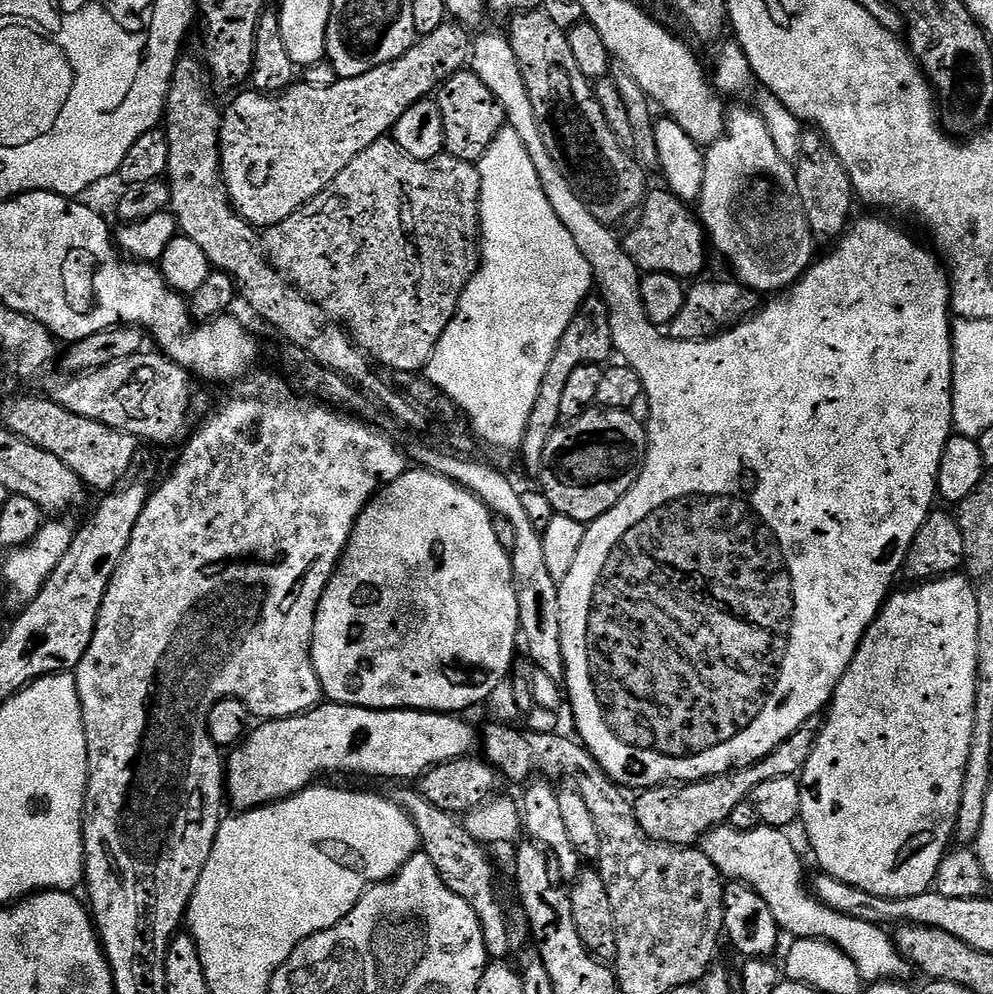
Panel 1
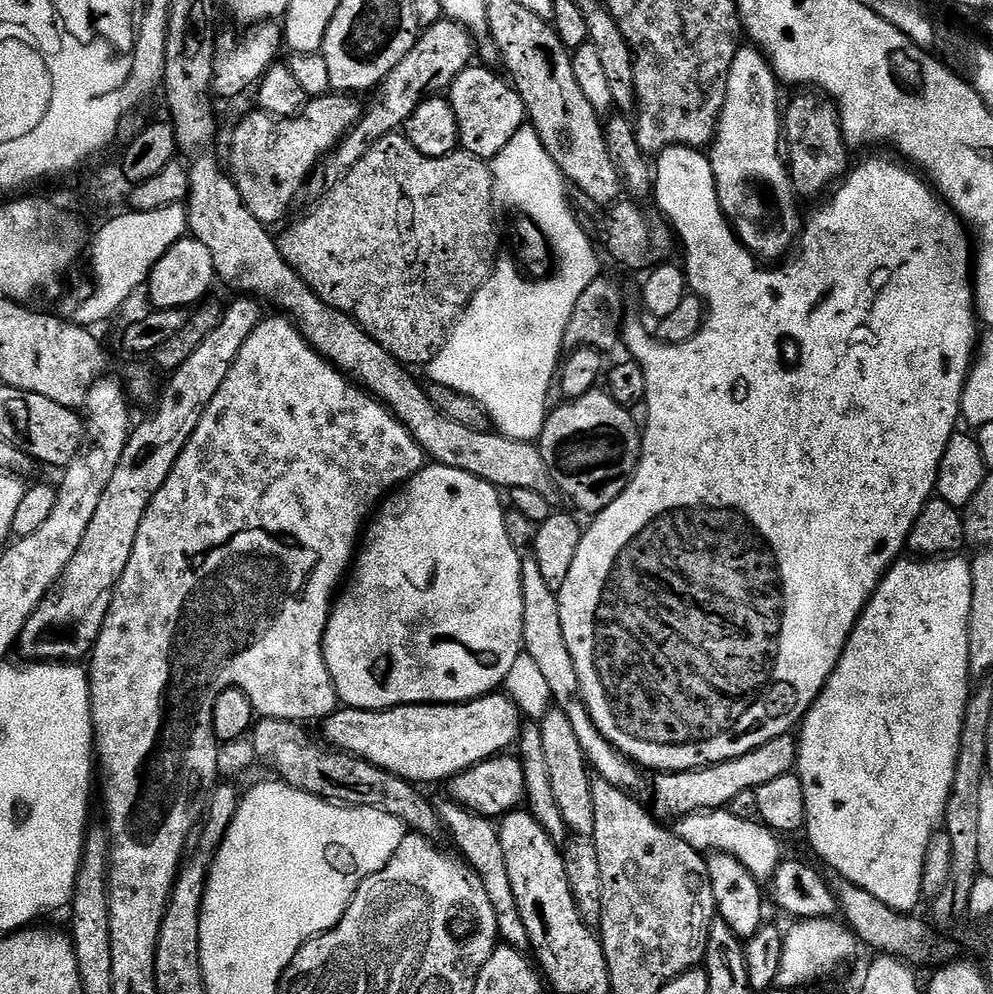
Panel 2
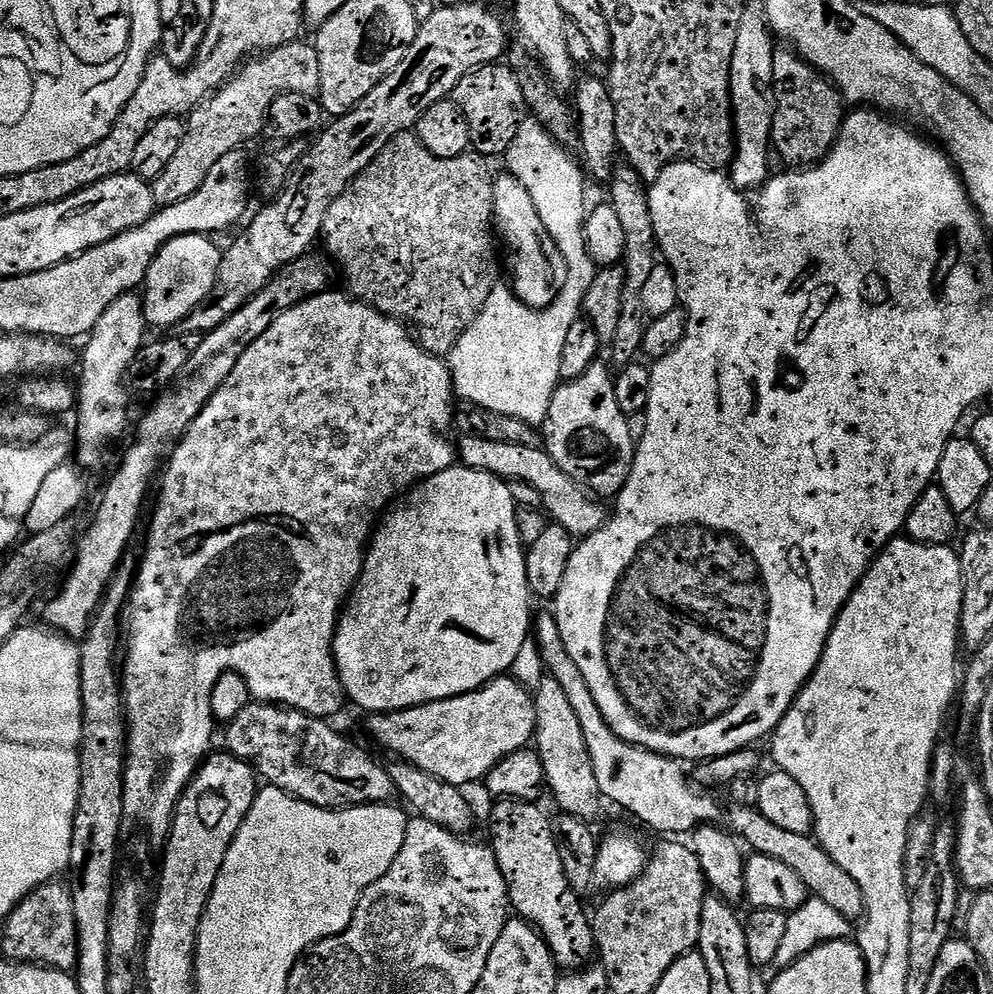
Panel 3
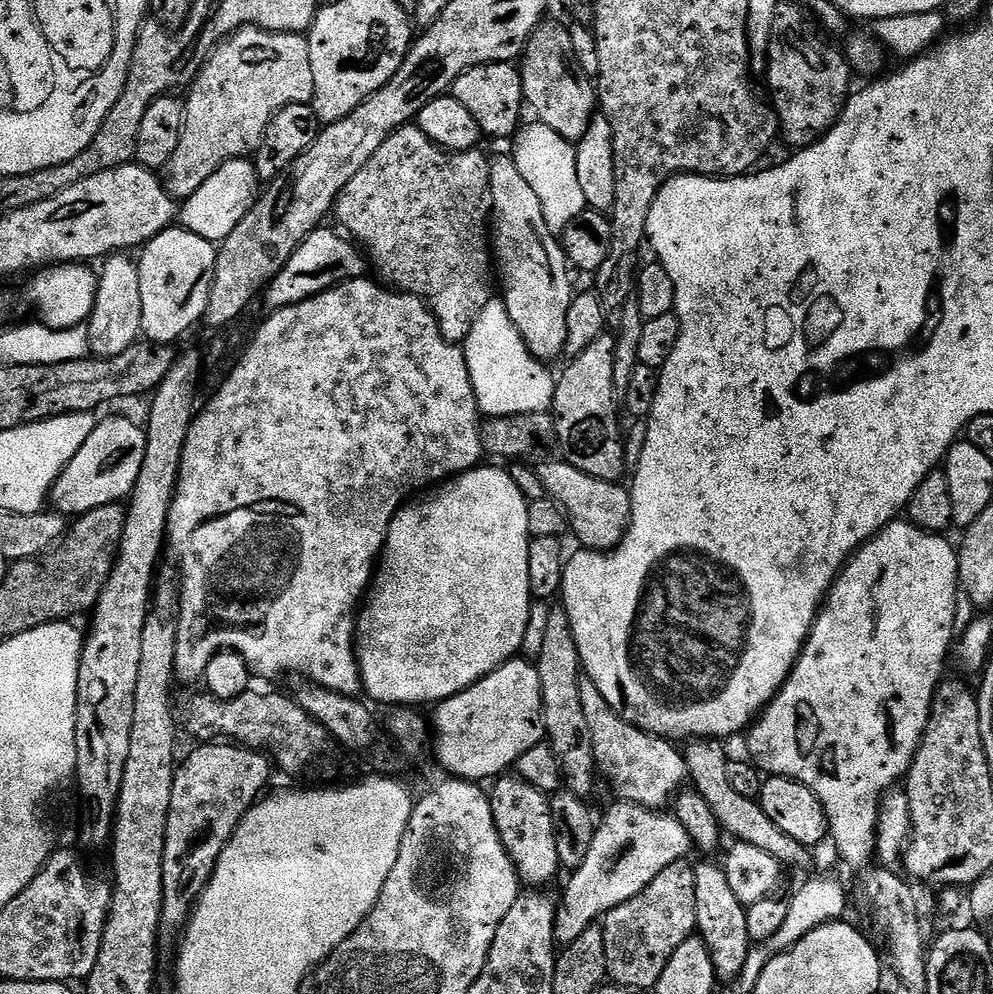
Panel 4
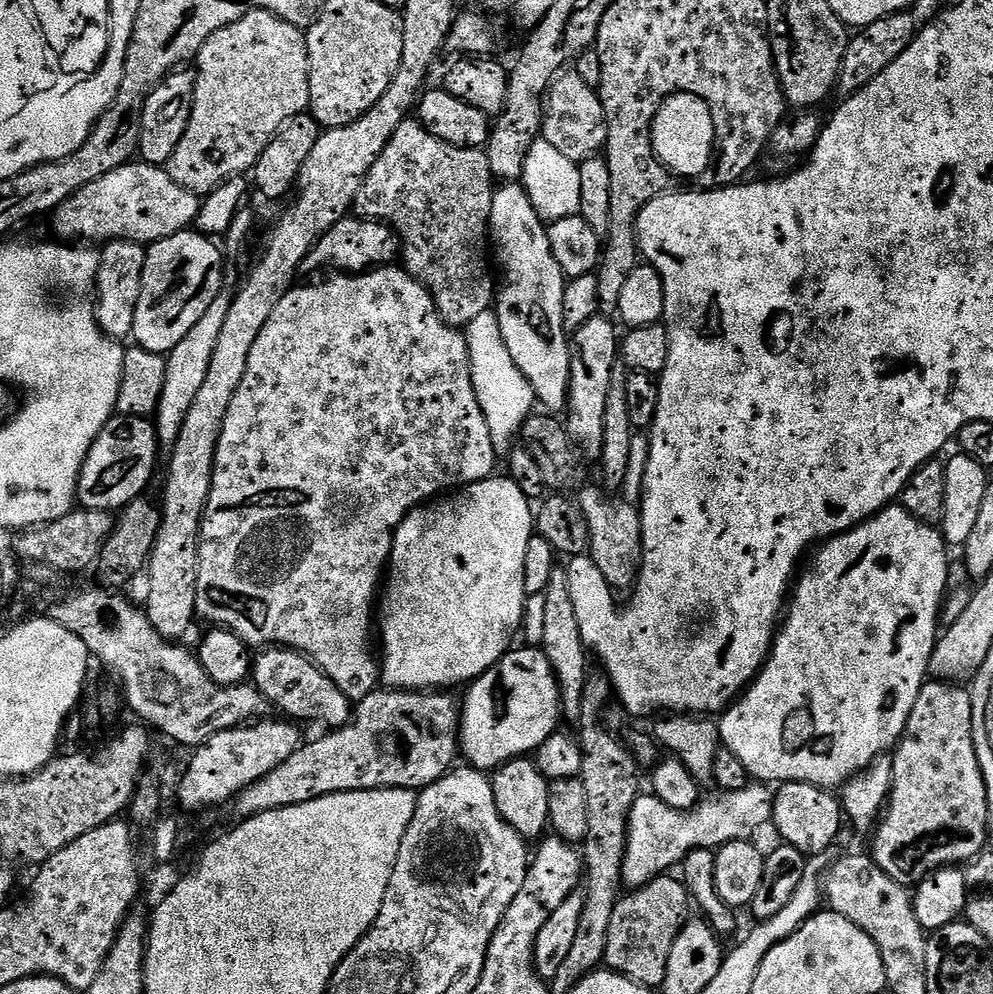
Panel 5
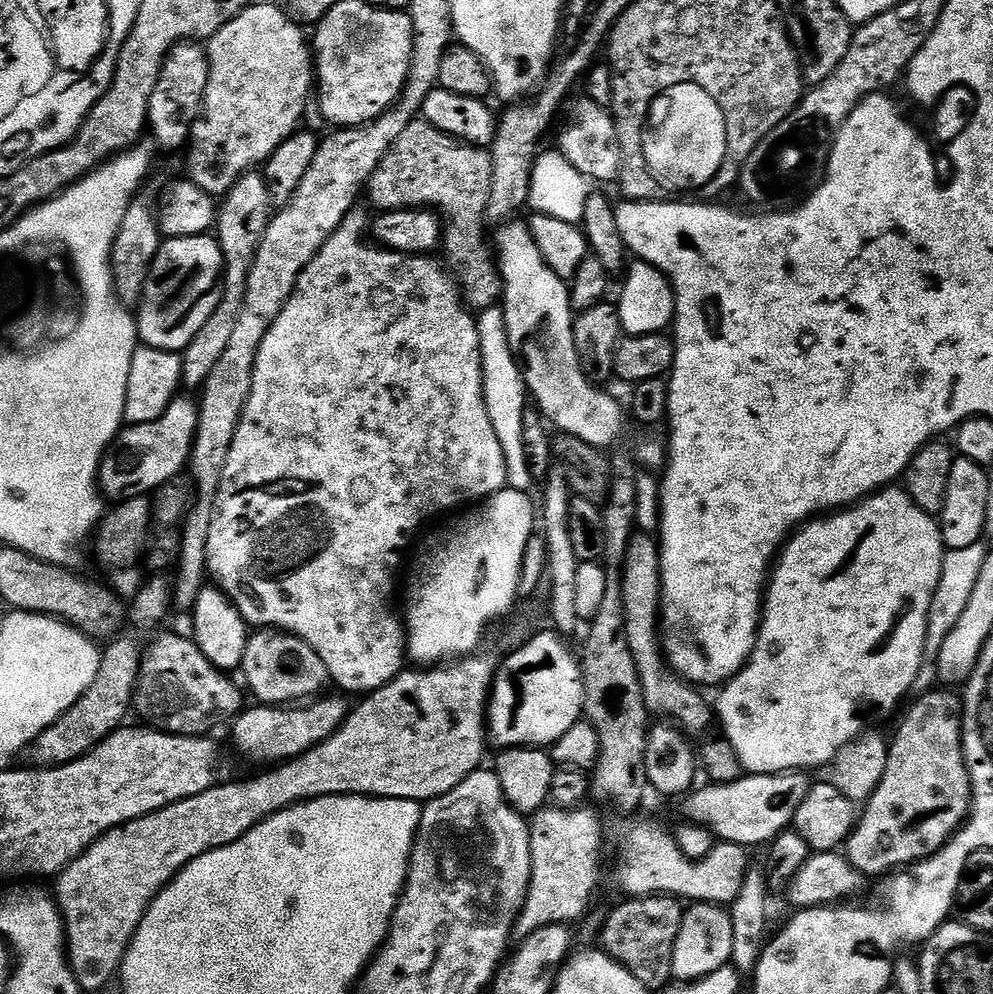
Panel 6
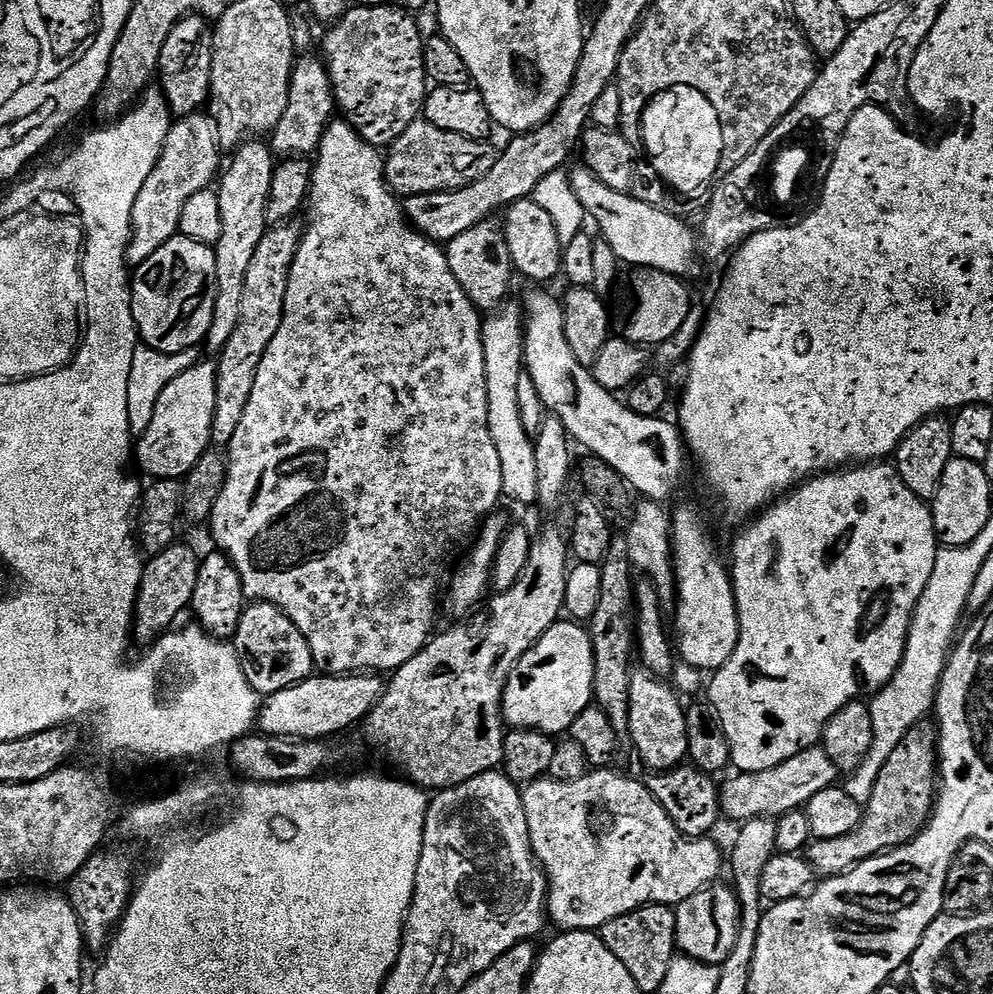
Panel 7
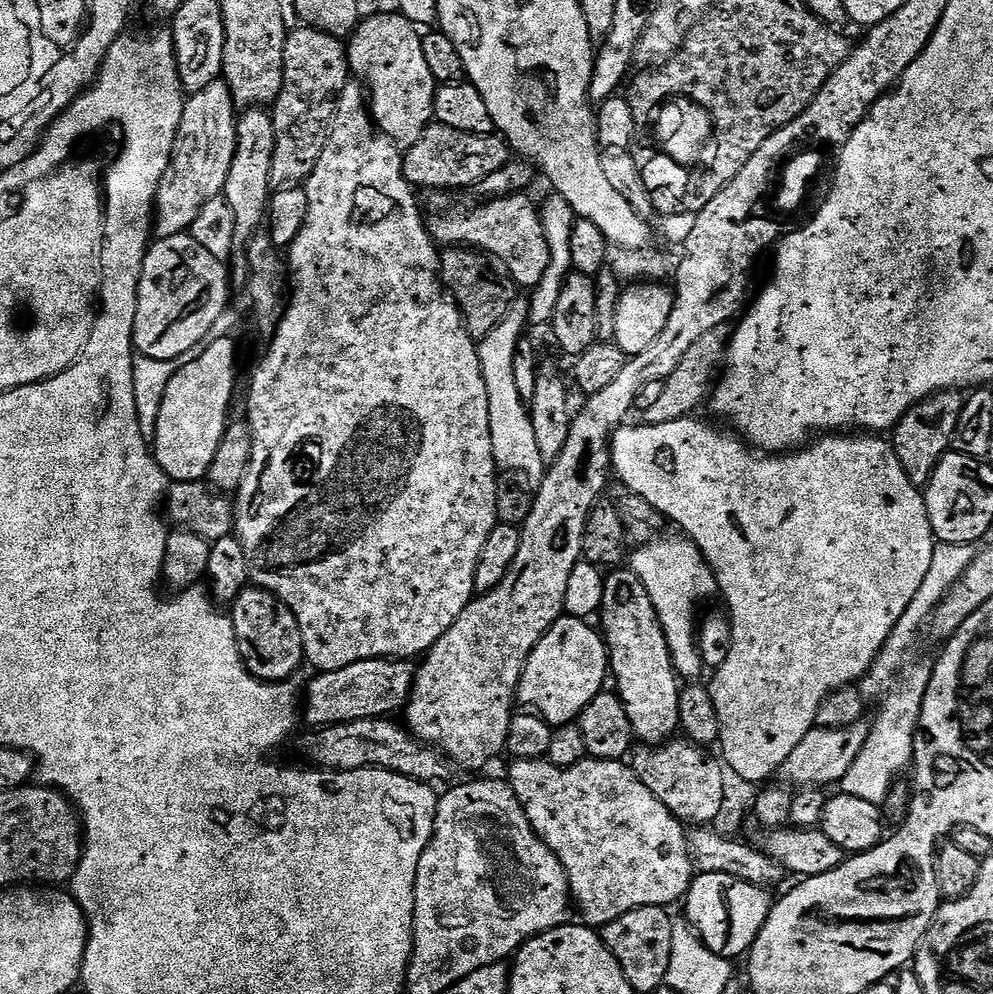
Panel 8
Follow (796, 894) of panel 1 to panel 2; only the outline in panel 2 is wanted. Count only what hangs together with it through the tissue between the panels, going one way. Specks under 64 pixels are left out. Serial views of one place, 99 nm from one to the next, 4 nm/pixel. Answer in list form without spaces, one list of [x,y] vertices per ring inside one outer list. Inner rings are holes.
[[[704,810],[699,814],[679,817],[675,821],[674,831],[682,842],[697,848],[702,854],[725,852],[738,858],[738,862],[742,862],[742,866],[746,866],[746,870],[750,870],[750,874],[761,882],[771,881],[782,859],[781,837],[777,833],[759,819],[738,818],[728,810]]]

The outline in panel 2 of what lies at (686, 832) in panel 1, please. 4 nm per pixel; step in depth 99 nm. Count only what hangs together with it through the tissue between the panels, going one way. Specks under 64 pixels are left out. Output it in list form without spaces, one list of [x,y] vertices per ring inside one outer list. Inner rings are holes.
[[[789,734],[779,736],[738,758],[726,762],[711,764],[706,768],[691,768],[685,772],[666,772],[657,775],[652,784],[652,804],[655,815],[679,818],[691,816],[701,810],[724,810],[731,800],[742,790],[758,789],[766,786],[773,778],[782,778],[782,774],[792,772],[796,766],[796,755],[800,749],[797,737]]]

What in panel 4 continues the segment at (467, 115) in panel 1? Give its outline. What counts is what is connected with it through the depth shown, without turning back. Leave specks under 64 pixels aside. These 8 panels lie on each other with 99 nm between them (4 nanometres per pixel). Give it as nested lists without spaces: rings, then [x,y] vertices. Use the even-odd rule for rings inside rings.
[[[515,63],[483,64],[468,68],[453,82],[450,94],[470,110],[474,122],[478,122],[485,137],[493,136],[496,140],[515,137],[521,127],[520,115],[526,112],[524,87],[519,67]]]

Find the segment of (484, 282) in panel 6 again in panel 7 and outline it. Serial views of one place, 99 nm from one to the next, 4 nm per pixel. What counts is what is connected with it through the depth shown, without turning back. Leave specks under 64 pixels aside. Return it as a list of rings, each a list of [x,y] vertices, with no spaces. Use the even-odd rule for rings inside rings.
[[[416,120],[400,137],[390,145],[384,162],[384,178],[389,188],[397,197],[407,198],[414,194],[430,194],[431,192],[449,192],[473,184],[478,178],[485,176],[494,166],[498,155],[497,149],[491,148],[491,143],[483,140],[471,140],[462,134],[450,134],[446,130],[438,130],[429,120]]]

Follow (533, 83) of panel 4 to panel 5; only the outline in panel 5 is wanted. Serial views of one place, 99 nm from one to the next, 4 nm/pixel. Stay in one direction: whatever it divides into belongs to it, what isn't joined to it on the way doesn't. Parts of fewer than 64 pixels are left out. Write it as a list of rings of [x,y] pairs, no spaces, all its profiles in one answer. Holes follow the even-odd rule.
[[[565,70],[548,87],[544,105],[544,131],[542,139],[550,142],[554,150],[559,150],[570,162],[581,164],[584,160],[599,157],[605,151],[608,134],[604,126],[604,107],[599,91],[586,82],[574,70]]]

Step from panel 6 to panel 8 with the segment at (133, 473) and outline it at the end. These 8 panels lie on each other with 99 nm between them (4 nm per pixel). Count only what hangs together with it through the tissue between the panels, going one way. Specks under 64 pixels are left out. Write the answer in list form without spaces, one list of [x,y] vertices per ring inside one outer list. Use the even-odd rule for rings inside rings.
[[[227,338],[214,342],[202,358],[195,359],[188,366],[177,370],[166,386],[161,409],[158,410],[156,435],[150,441],[150,447],[158,466],[169,481],[204,480],[218,454],[222,434],[230,423],[228,407],[232,404],[232,390],[236,382],[236,344],[233,340]]]

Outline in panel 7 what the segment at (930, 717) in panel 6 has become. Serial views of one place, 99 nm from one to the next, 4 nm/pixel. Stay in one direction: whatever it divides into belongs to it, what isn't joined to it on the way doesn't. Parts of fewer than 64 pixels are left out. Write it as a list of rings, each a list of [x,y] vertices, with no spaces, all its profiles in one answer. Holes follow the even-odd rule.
[[[921,722],[914,725],[906,734],[906,738],[898,742],[894,754],[890,754],[886,766],[882,766],[882,774],[878,774],[878,782],[874,782],[874,794],[870,794],[870,802],[863,805],[860,825],[855,830],[842,838],[813,839],[809,843],[806,849],[806,859],[817,877],[827,878],[846,874],[854,870],[861,860],[881,856],[883,852],[891,852],[893,848],[901,848],[903,844],[909,844],[926,827],[928,819],[932,817],[938,791],[938,732],[931,723],[929,724]]]

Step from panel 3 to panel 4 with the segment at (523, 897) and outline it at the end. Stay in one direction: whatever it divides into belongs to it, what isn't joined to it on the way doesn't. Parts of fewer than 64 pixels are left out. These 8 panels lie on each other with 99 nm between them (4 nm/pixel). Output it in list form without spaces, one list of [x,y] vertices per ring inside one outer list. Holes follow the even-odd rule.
[[[504,774],[491,785],[490,799],[494,826],[510,854],[521,885],[540,890],[562,872],[558,846],[554,842],[554,822],[550,818],[549,797],[515,774]]]

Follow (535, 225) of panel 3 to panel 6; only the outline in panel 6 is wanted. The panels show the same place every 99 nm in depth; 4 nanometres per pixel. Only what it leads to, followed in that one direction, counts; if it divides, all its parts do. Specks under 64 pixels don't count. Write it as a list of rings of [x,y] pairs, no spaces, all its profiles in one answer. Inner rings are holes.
[[[513,218],[499,225],[497,232],[498,236],[496,244],[494,240],[494,248],[498,253],[498,271],[502,285],[502,307],[506,322],[506,334],[524,373],[527,391],[530,393],[531,399],[532,396],[536,399],[535,407],[549,425],[557,424],[560,427],[557,429],[563,435],[582,438],[582,442],[590,442],[590,446],[608,450],[608,447],[624,432],[626,412],[621,401],[619,404],[614,397],[607,396],[600,389],[603,387],[593,383],[582,370],[572,333],[574,309],[569,285],[560,280],[558,274],[554,274],[554,270],[550,270],[548,265],[544,263],[542,254],[532,237],[531,227],[525,221],[523,224],[520,218]]]

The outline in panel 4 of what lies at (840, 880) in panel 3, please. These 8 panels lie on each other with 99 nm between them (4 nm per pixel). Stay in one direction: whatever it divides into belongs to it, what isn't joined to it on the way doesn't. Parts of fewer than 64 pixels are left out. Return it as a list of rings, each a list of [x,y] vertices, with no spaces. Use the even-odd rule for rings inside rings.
[[[693,738],[683,745],[682,753],[689,781],[693,789],[702,794],[709,803],[721,831],[727,835],[729,832],[733,836],[733,841],[758,846],[758,850],[766,850],[766,854],[770,854],[770,858],[774,858],[785,869],[810,867],[813,853],[798,842],[794,842],[794,838],[786,838],[786,834],[782,834],[782,830],[778,830],[778,826],[774,826],[774,822],[766,818],[756,800],[744,798],[730,786],[726,771],[730,753],[720,744],[723,743],[716,738]]]

